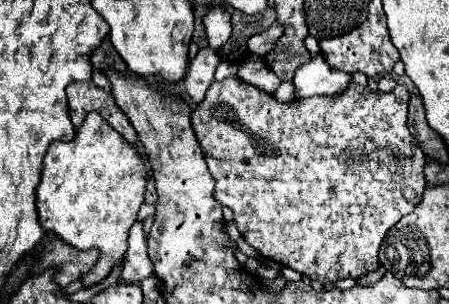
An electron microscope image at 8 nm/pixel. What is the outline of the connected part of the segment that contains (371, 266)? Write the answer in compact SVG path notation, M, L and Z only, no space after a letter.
M231 76L223 82L213 82L205 94L205 100L197 104L197 108L191 114L193 130L197 134L197 140L201 144L201 150L205 154L205 162L209 166L211 176L215 178L215 200L219 200L223 206L233 210L233 220L241 232L241 236L265 258L275 260L287 268L293 268L301 272L303 276L309 276L311 280L317 280L321 284L337 282L341 278L363 278L367 272L373 272L379 268L379 246L387 234L387 230L401 220L401 216L415 210L415 206L423 198L425 190L425 154L417 146L417 140L411 136L407 128L407 102L409 102L409 90L403 84L397 84L393 92L383 94L381 90L371 92L365 86L359 86L355 82L349 84L349 88L337 96L315 96L307 100L293 100L289 104L277 102L273 96L265 94L263 90L249 86L241 82L239 78Z

